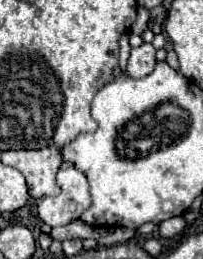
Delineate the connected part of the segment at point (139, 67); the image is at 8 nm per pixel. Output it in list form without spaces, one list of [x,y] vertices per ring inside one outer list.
[[[143,43],[141,47],[131,49],[131,57],[127,63],[129,77],[145,77],[155,67],[155,47],[151,43]]]

